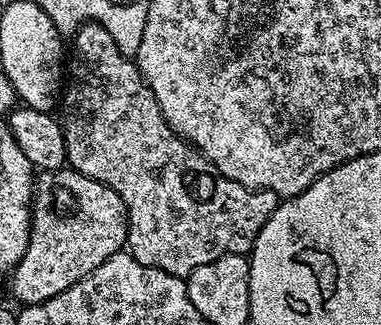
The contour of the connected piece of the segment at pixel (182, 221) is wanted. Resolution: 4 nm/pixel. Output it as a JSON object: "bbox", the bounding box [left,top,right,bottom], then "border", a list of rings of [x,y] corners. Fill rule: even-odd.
{"bbox":[60,24,278,279],"border":[[[84,24],[72,40],[74,50],[68,53],[68,76],[60,97],[66,160],[69,168],[112,187],[124,199],[130,256],[148,267],[185,279],[196,267],[204,267],[204,263],[212,263],[229,253],[249,254],[264,223],[278,210],[278,194],[267,189],[245,189],[240,183],[211,171],[206,158],[166,122],[137,64],[115,47],[112,35],[104,27]]]}

